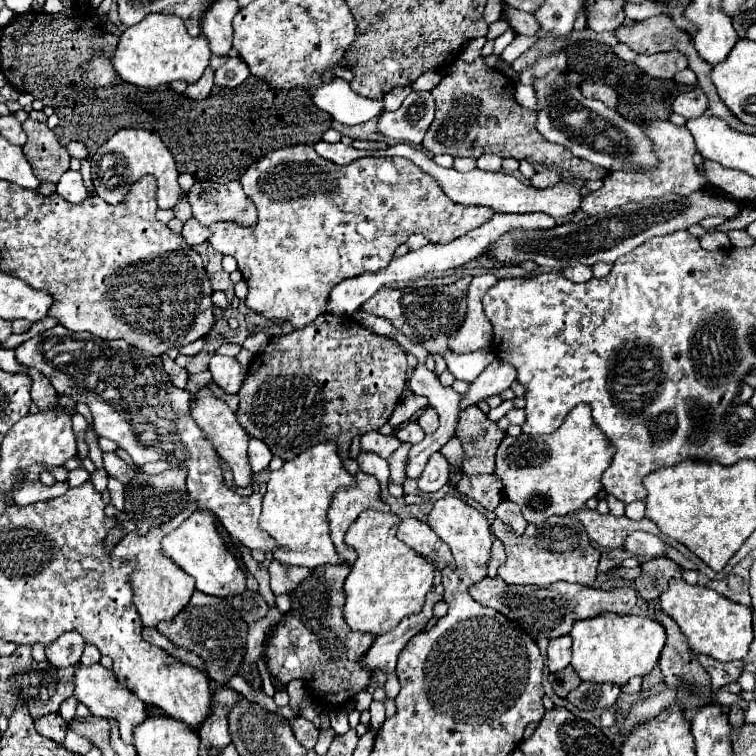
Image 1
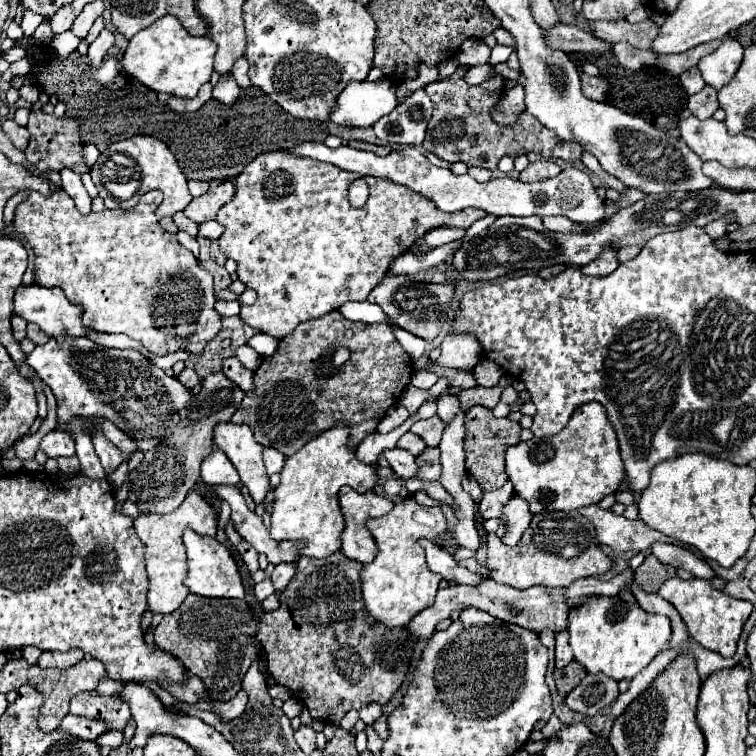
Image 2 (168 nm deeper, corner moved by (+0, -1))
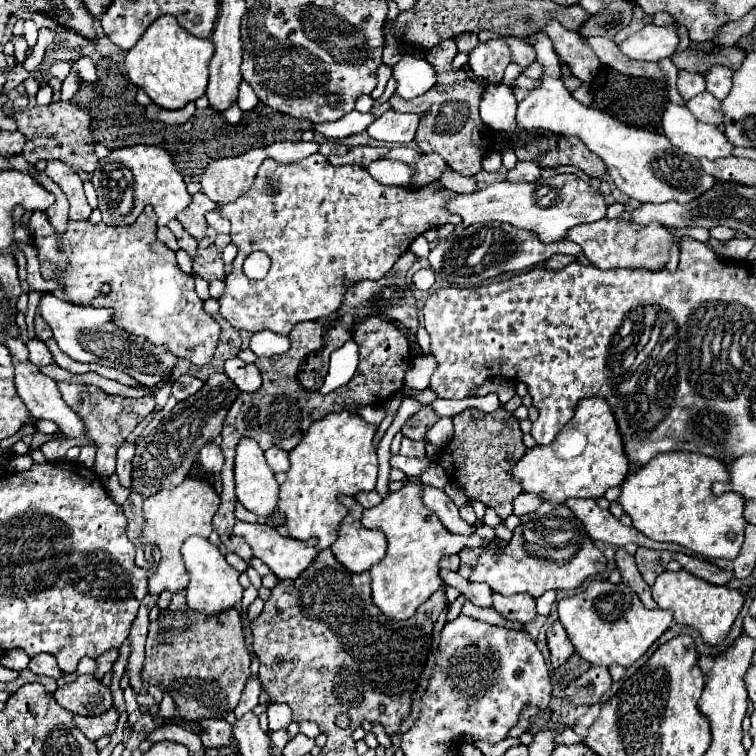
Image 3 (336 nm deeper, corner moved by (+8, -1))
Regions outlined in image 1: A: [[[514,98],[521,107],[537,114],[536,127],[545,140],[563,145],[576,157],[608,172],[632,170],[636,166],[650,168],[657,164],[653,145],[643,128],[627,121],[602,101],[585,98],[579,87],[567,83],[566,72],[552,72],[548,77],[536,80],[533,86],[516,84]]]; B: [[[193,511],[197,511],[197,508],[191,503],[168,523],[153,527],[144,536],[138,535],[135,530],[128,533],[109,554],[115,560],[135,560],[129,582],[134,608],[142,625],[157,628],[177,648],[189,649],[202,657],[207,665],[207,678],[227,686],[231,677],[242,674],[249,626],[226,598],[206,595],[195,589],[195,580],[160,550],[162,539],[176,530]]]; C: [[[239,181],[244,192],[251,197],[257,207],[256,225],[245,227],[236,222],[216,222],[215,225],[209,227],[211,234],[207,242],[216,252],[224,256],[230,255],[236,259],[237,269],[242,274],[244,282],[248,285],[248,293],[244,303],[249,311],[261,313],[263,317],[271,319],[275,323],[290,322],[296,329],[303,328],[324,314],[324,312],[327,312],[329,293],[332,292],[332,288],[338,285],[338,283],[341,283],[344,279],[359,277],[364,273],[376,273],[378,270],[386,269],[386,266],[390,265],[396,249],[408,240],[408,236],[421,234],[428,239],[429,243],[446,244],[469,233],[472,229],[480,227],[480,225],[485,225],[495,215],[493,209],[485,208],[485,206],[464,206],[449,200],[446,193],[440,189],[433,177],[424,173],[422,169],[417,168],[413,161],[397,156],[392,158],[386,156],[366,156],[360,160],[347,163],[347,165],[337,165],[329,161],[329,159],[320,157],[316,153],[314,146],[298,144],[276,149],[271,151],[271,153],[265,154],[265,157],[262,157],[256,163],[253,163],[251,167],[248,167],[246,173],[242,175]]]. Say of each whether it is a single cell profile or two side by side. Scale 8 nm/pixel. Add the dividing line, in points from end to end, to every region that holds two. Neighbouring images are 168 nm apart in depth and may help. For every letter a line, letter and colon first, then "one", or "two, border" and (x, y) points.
A: two, border (533, 86), (538, 107), (537, 113)
B: two, border (197, 590), (191, 595), (186, 606), (170, 620), (162, 621), (157, 627)
C: one

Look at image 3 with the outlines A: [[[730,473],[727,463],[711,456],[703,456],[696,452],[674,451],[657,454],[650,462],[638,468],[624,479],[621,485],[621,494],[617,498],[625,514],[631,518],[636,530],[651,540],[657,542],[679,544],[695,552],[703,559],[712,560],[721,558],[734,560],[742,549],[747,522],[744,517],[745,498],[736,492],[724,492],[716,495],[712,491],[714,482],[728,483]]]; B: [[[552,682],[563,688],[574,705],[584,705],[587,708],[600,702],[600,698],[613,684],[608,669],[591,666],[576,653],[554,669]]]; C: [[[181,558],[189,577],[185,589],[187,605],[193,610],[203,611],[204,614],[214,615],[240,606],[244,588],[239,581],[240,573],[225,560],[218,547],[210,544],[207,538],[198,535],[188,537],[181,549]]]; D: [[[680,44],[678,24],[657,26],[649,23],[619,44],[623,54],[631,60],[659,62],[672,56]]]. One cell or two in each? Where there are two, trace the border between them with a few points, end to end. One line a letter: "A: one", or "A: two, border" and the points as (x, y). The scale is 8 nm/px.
A: one
B: two, border (591, 666), (577, 677), (563, 689)
C: one
D: one

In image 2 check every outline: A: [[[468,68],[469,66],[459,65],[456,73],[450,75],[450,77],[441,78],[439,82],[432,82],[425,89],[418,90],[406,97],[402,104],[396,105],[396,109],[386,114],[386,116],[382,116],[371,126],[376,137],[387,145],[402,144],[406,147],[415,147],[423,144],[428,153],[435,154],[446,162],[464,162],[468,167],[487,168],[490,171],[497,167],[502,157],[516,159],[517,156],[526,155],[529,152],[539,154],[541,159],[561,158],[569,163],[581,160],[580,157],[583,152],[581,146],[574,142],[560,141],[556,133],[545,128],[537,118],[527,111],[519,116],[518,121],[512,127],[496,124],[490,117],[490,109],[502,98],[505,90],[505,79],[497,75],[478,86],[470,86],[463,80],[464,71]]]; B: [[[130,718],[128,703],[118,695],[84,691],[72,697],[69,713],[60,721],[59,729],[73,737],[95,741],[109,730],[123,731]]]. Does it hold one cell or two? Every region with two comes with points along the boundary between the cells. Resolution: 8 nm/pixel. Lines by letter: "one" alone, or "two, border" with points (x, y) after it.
A: two, border (425, 89), (424, 91), (432, 103), (432, 112), (426, 125), (423, 143)
B: two, border (68, 713), (100, 718), (107, 724), (109, 729)

